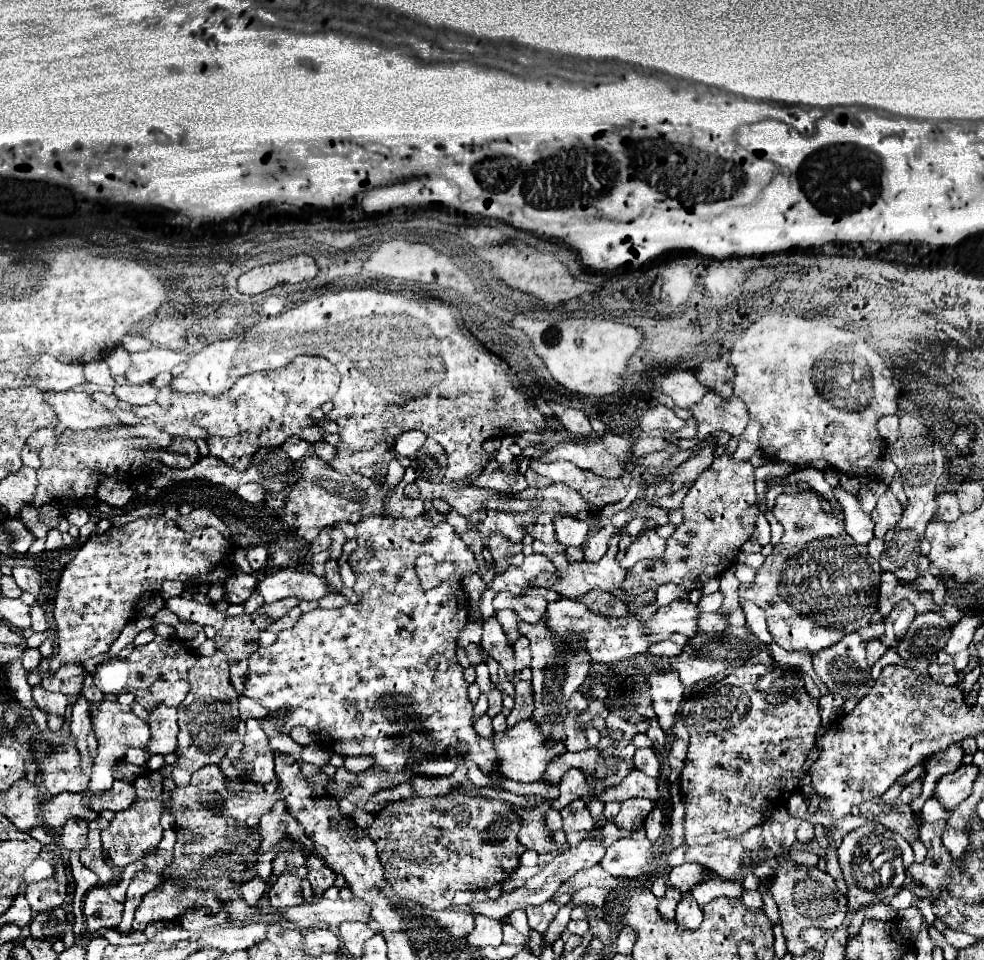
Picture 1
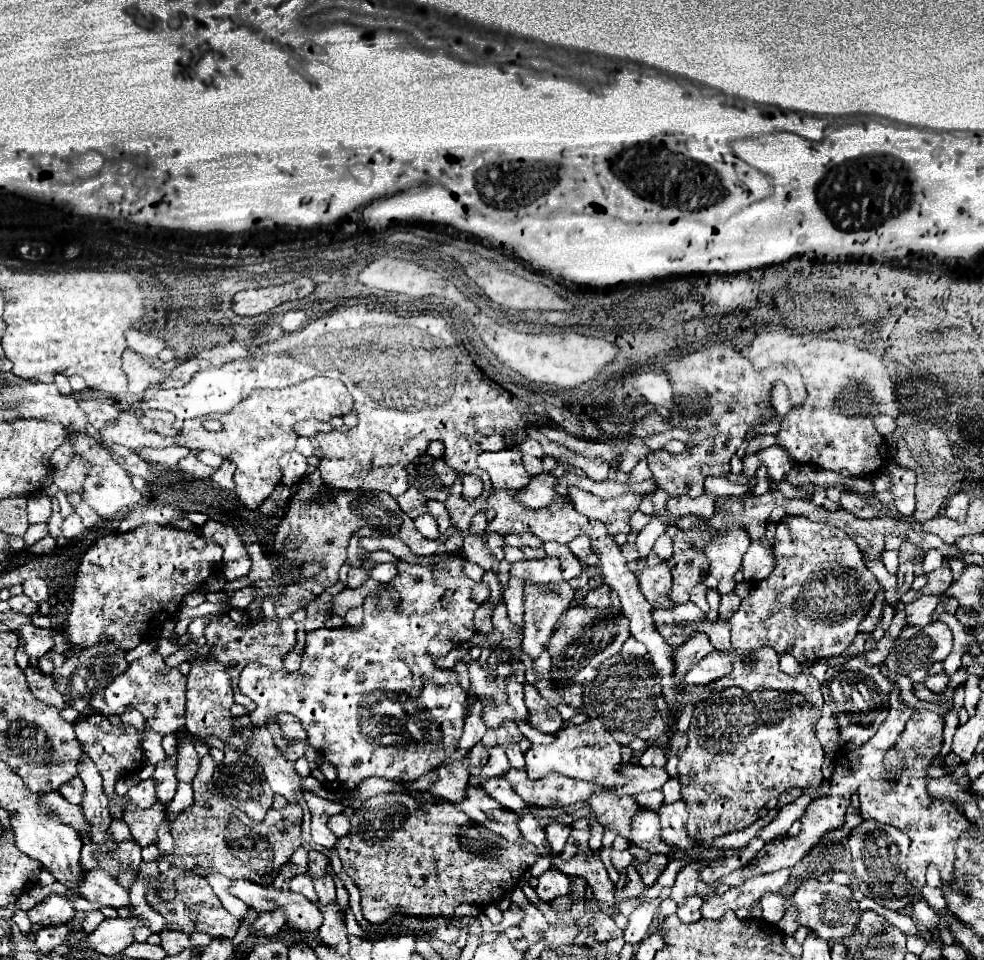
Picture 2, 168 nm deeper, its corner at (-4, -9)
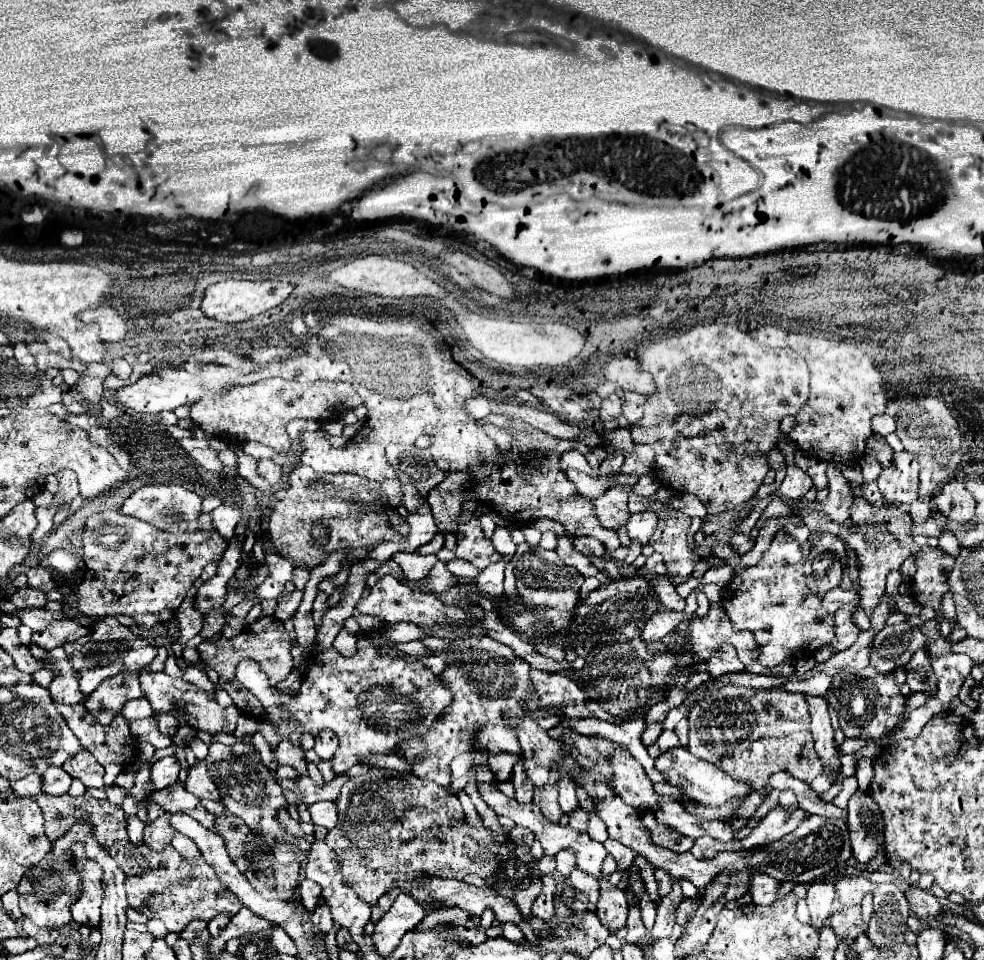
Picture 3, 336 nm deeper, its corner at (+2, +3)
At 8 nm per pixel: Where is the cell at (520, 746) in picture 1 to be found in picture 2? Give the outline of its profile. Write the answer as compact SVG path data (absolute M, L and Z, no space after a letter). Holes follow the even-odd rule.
M589 718L579 726L563 726L555 732L551 744L533 746L525 752L525 772L527 778L543 778L547 774L563 774L577 780L591 780L603 786L621 786L625 778L615 770L621 764L621 744L607 732L599 718Z

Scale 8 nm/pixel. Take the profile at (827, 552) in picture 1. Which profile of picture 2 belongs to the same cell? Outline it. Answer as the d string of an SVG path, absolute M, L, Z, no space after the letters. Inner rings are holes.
M785 516L777 524L773 540L773 556L777 560L775 570L751 588L749 596L741 600L741 606L729 620L733 648L755 650L759 646L771 646L777 654L787 652L799 662L817 662L841 654L853 642L861 620L867 616L877 592L881 590L877 578L867 570L859 548L851 550L851 546L857 548L857 544L833 524L811 522L803 516Z

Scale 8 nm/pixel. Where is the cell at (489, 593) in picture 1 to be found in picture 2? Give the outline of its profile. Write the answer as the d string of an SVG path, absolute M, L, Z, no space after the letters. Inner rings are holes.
M545 556L539 560L523 560L515 562L511 566L511 576L517 576L523 580L523 606L525 606L525 618L523 618L523 642L521 650L527 652L531 658L537 658L539 652L545 650L545 644L549 644L549 636L555 630L559 618L573 606L573 594L575 590L563 580L559 570L559 560L553 556Z

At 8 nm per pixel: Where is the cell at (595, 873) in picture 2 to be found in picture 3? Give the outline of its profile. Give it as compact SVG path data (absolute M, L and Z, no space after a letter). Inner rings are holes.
M601 878L601 896L597 902L597 916L609 932L617 932L625 926L629 904L625 892L617 886L611 886L607 878Z

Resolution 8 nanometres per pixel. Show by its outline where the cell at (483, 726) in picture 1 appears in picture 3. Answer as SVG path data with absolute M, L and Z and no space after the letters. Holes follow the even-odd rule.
M493 754L489 758L489 767L493 770L495 778L501 780L501 782L507 782L511 780L511 772L513 772L513 766L521 760L521 756L517 754Z

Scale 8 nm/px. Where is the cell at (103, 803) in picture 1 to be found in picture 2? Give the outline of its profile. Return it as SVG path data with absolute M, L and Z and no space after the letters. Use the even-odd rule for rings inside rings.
M143 780L137 786L131 786L129 792L125 794L125 798L127 798L127 806L123 806L123 810L143 810L143 808L151 808L153 802L157 802L155 782L153 780Z

